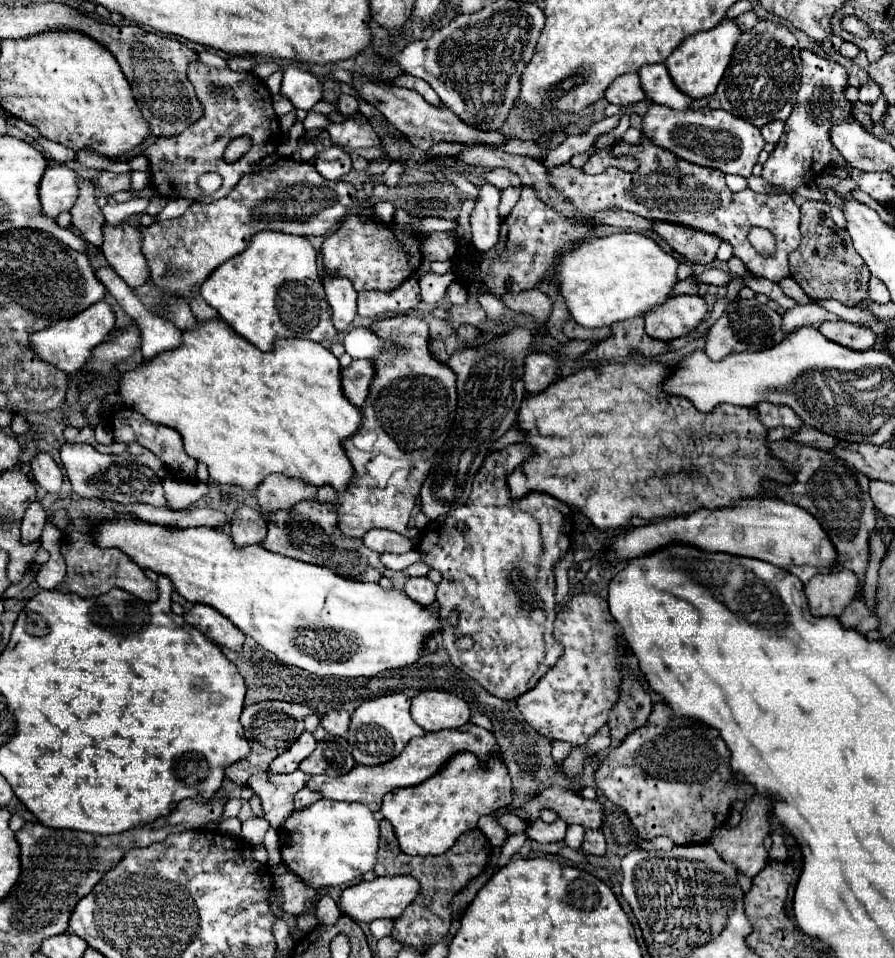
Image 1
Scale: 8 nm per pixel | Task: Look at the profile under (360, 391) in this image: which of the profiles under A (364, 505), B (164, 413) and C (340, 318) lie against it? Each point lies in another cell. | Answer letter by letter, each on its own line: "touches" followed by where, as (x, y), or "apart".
A: touches (369, 384)
B: touches (344, 392)
C: apart

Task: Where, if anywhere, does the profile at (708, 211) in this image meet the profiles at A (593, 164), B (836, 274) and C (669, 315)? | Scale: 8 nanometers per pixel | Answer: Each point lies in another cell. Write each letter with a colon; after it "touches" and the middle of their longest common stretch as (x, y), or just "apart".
A: touches (594, 174)
B: touches (799, 242)
C: apart

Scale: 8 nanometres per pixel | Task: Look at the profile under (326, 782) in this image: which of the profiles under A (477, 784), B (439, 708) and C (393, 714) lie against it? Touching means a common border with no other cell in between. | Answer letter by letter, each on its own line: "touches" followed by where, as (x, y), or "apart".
A: touches (440, 769)
B: touches (448, 729)
C: touches (394, 757)

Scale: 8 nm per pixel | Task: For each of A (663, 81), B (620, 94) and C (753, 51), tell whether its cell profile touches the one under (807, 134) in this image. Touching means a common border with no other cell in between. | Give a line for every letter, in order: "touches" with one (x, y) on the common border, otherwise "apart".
A: apart
B: apart
C: touches (799, 85)

